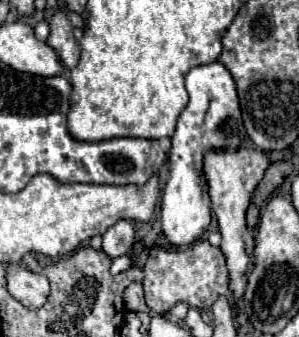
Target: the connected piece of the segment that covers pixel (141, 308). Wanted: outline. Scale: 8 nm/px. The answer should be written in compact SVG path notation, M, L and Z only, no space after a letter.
M134 282L130 284L126 290L124 290L124 306L132 312L146 312L150 316L158 316L154 312L150 312L150 308L146 308L146 302L144 302L144 292L142 292L142 284Z

